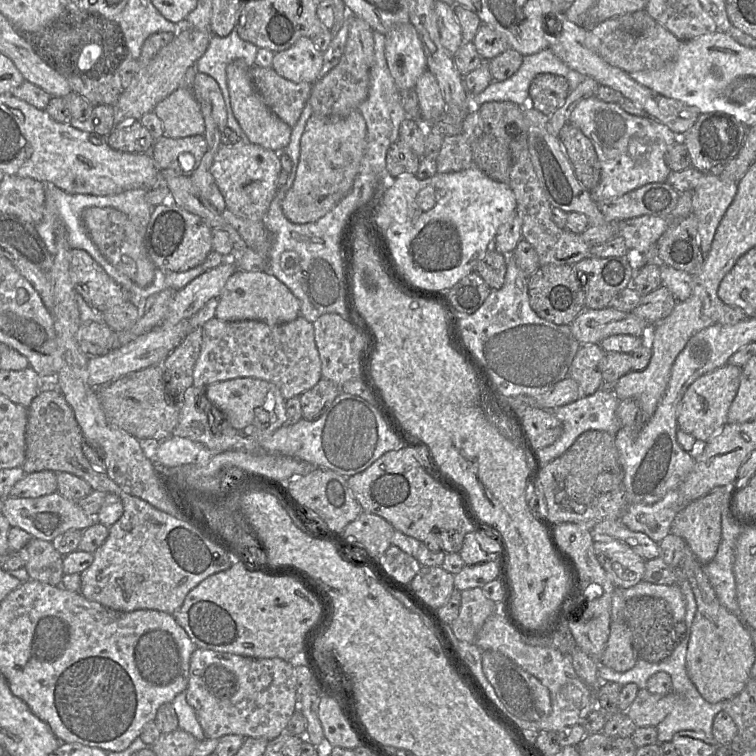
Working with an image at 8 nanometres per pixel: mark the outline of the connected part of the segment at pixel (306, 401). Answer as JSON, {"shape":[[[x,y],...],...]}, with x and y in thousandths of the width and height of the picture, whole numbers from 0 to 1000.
{"shape":[[[426,499],[414,513],[396,524],[399,552],[405,556],[422,553],[444,528],[448,520],[450,512]]]}

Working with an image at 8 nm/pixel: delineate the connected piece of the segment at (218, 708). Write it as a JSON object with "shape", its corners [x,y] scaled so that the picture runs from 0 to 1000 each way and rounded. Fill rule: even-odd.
{"shape":[[[259,857],[251,869],[246,926],[257,938],[272,978],[290,978],[298,972],[323,976],[349,976],[354,980],[377,968],[377,963],[394,937],[390,876],[370,870],[337,872],[317,866]]]}

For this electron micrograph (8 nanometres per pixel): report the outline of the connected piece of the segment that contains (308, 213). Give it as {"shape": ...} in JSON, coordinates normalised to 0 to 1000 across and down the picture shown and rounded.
{"shape":[[[474,146],[454,156],[411,152],[397,187],[390,238],[372,269],[382,292],[405,296],[422,291],[464,250],[483,206],[484,181],[484,164]]]}

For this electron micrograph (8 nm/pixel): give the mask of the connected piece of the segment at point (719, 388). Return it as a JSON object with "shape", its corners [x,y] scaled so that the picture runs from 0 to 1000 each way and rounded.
{"shape":[[[960,481],[917,505],[896,537],[897,566],[917,577],[929,589],[960,560],[966,536],[975,520],[981,487]]]}

